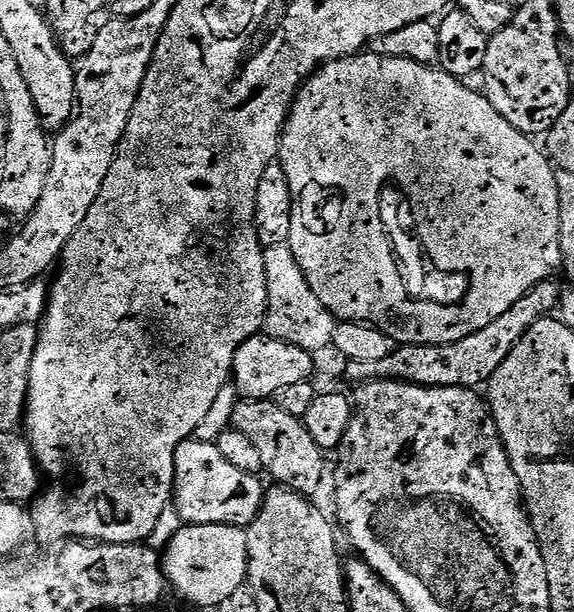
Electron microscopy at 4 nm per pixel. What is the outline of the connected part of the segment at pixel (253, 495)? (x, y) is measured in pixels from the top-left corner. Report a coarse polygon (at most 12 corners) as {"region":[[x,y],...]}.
{"region":[[214,442],[175,450],[173,511],[187,525],[248,528],[259,475]]}

